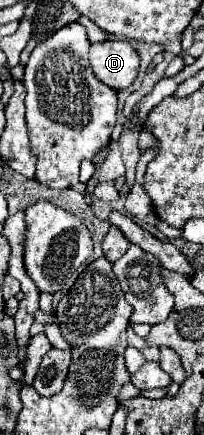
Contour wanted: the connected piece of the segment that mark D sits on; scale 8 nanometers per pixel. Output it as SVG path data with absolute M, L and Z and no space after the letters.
M105 40L91 44L89 66L103 84L119 90L129 88L135 80L139 56L127 40Z

